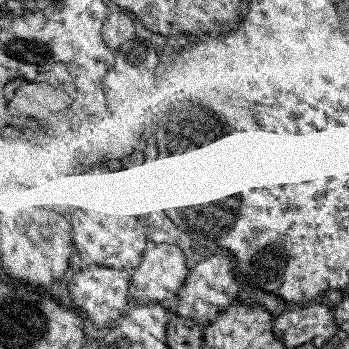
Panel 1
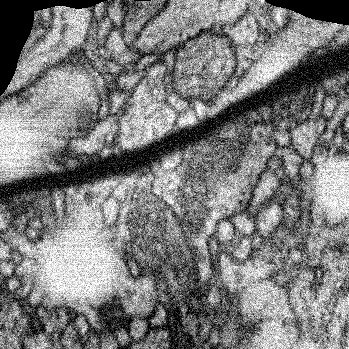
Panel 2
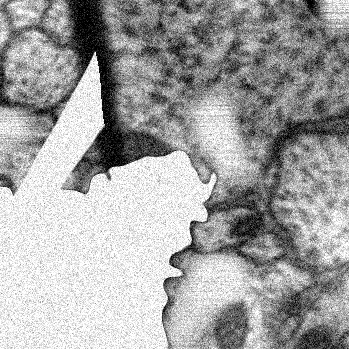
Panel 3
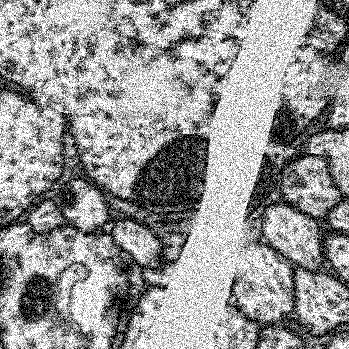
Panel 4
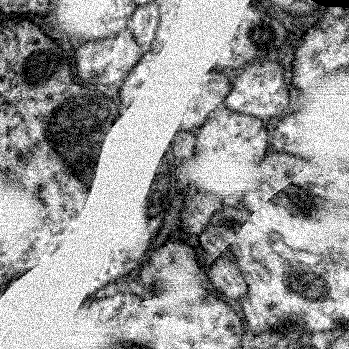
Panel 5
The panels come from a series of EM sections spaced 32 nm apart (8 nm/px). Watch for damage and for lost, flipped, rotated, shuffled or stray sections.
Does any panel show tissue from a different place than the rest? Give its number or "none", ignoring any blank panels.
2

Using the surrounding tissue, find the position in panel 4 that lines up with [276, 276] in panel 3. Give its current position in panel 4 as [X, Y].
[19, 240]

